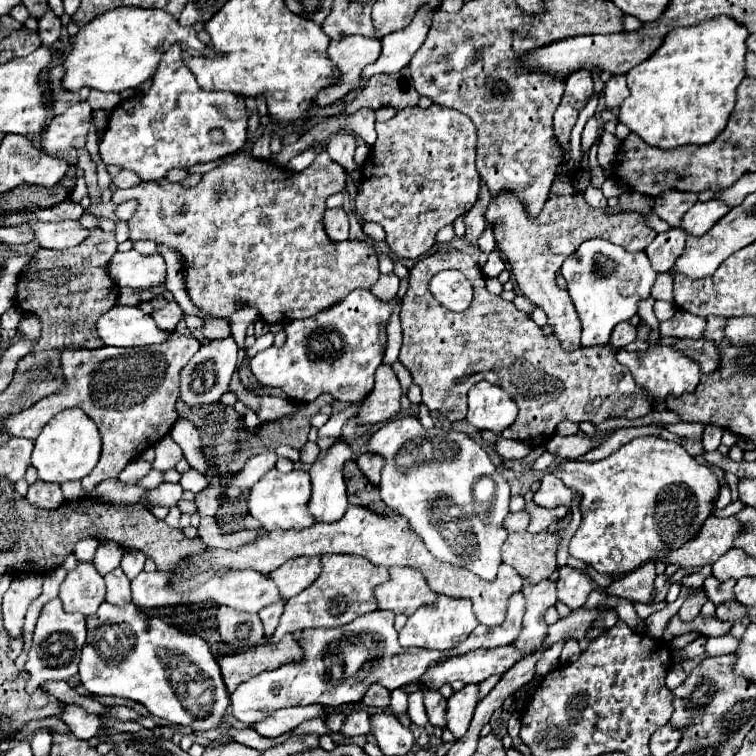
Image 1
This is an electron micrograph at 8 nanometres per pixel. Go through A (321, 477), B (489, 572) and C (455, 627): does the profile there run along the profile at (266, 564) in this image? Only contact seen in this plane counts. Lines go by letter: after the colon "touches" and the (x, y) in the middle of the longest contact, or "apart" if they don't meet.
A: touches (335, 520)
B: touches (444, 561)
C: touches (464, 598)

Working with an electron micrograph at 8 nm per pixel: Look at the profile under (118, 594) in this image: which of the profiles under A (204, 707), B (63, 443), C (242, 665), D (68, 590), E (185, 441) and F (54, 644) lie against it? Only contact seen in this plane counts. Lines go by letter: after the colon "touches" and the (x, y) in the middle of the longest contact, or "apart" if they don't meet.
A: touches (117, 604)
B: apart
C: apart
D: touches (105, 587)
E: apart
F: apart

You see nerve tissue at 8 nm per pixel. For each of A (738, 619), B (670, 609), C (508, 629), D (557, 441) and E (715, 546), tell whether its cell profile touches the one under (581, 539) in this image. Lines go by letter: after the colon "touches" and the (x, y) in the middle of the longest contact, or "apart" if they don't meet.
A: apart
B: apart
C: apart
D: touches (567, 459)
E: touches (687, 541)

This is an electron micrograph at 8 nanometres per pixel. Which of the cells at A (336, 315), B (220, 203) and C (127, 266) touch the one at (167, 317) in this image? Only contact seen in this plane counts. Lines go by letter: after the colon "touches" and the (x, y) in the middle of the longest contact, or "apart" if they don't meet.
A: apart
B: touches (179, 305)
C: apart

